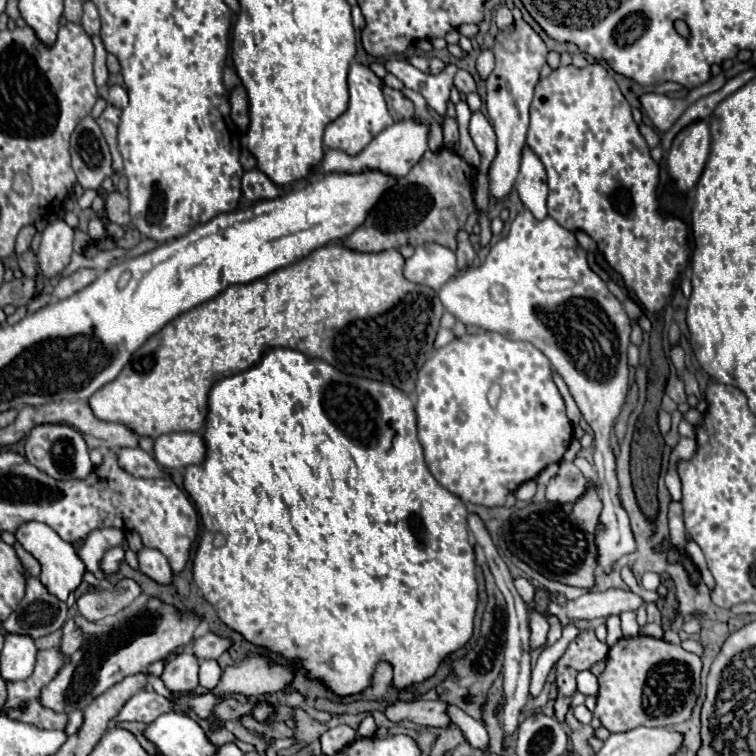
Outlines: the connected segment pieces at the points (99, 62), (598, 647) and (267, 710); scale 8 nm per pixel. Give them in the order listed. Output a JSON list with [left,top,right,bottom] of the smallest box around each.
[[92,35,108,85],[556,631,608,723],[252,703,274,723]]

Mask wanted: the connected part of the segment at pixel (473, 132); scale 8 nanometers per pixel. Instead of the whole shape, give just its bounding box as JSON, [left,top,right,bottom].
[468,111,496,173]

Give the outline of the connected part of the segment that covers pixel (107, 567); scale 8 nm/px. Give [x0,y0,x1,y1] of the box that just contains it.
[102,545,124,573]

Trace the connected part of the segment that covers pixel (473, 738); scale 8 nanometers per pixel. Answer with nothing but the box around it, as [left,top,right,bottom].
[446,705,488,749]

